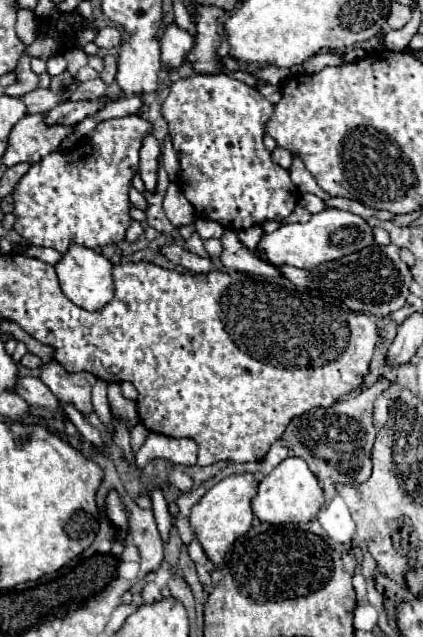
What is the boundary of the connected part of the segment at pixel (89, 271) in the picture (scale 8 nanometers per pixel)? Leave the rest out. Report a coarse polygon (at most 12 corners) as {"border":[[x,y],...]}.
{"border":[[71,245],[55,265],[63,293],[81,309],[113,299],[113,265]]}

